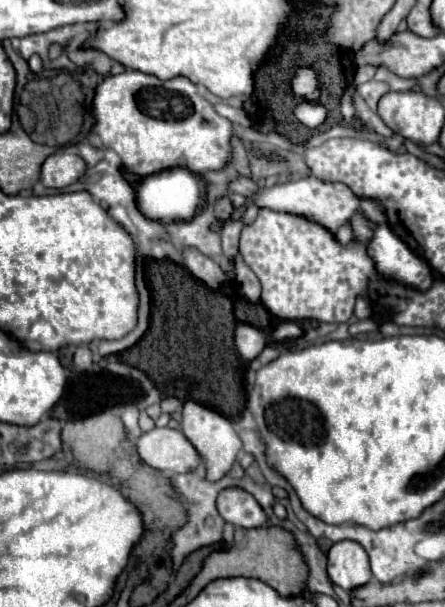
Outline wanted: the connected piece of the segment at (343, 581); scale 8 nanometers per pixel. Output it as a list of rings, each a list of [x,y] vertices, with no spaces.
[[[338,541],[328,551],[328,575],[344,591],[362,587],[372,579],[366,551],[356,541]]]

